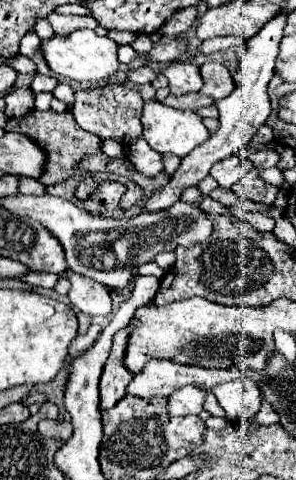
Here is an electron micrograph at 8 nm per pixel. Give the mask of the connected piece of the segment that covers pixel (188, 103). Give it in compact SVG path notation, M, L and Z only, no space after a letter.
M188 93L188 95L182 95L182 97L174 97L174 95L168 95L164 99L166 105L170 107L176 107L176 109L192 109L192 111L198 111L200 107L208 107L208 105L216 105L214 99L202 95L202 93Z

